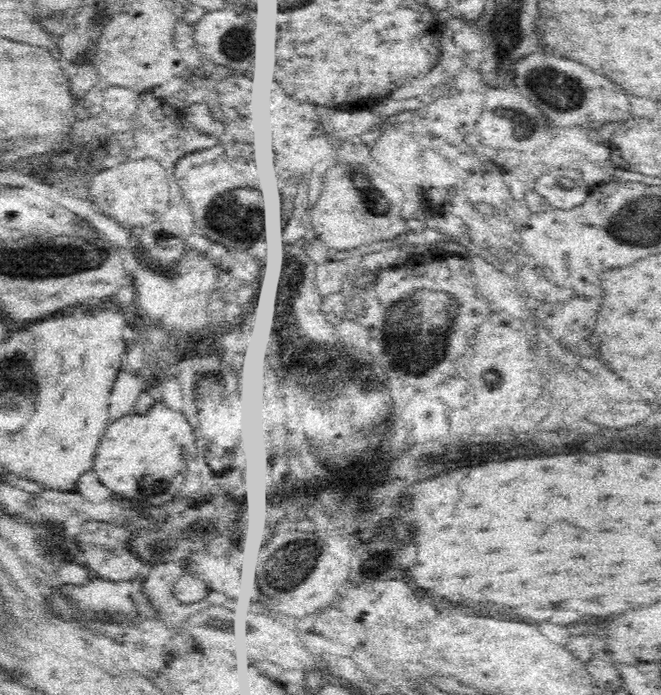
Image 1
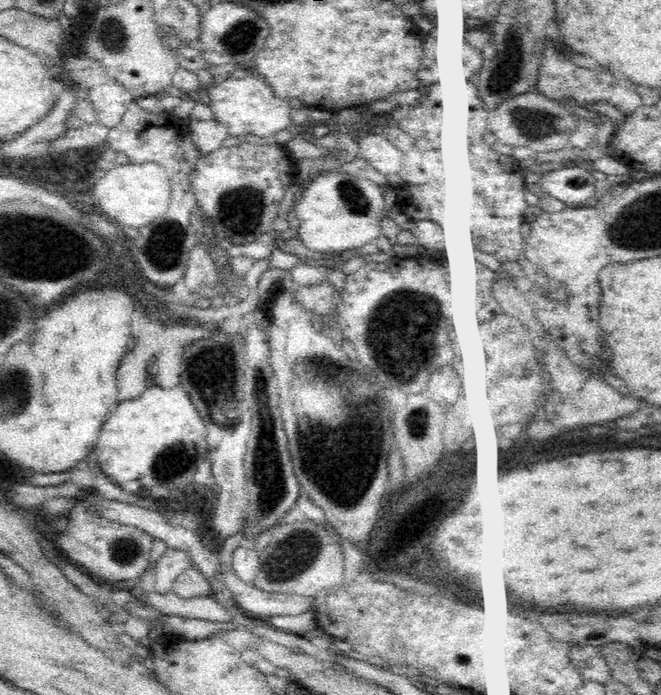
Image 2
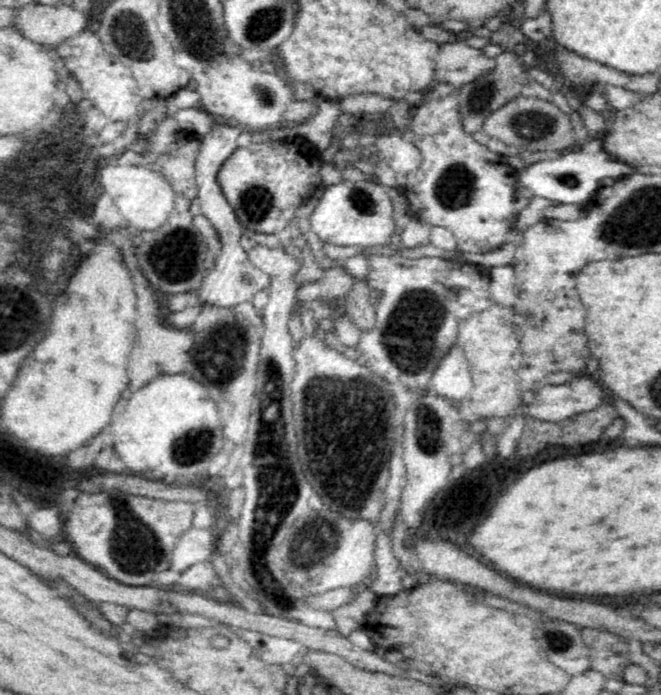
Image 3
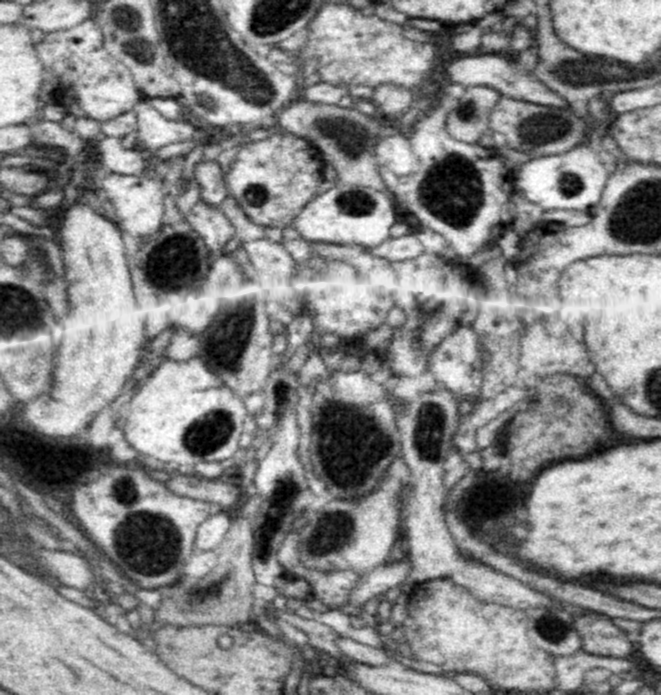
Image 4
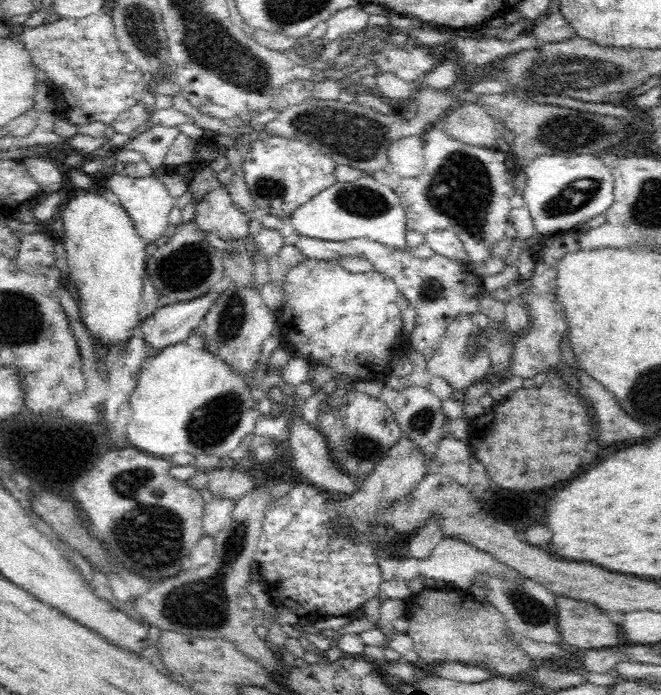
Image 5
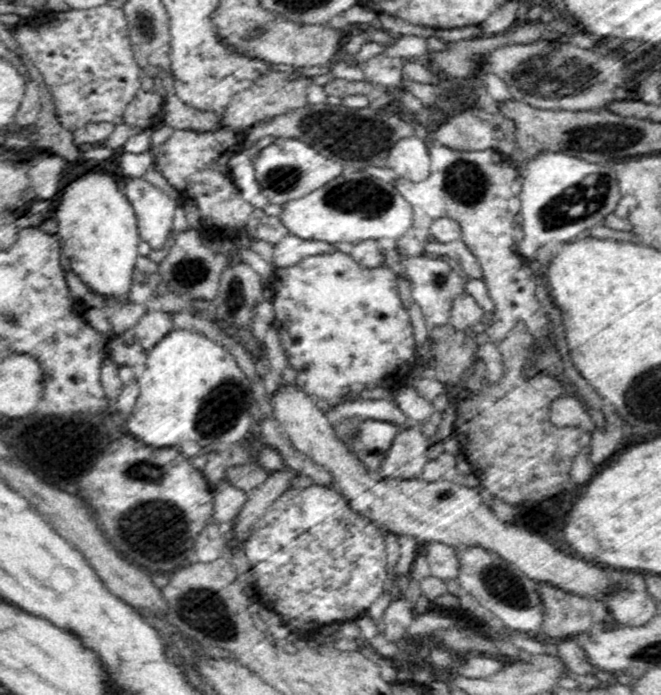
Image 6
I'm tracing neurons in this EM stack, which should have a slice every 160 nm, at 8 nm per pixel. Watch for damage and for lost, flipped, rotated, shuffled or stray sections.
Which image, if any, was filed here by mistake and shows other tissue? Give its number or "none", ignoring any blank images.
none

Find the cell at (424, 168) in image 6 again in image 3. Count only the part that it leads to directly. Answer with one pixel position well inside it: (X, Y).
(403, 157)

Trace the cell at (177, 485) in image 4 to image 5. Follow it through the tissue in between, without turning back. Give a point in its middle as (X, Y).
(228, 484)

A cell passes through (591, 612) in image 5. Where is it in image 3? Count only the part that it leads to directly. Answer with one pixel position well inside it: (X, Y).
(610, 654)

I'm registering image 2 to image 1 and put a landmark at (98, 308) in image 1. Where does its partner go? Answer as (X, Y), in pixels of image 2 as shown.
(102, 308)

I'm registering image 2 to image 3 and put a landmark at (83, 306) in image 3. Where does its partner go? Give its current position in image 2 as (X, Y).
(79, 306)

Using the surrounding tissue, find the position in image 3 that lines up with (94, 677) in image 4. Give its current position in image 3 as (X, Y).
(89, 677)

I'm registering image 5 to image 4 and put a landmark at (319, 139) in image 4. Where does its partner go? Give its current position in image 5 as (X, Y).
(324, 139)

